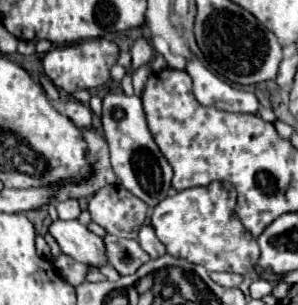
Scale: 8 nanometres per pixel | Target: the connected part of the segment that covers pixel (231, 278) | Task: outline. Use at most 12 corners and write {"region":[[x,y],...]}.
{"region":[[210,273],[210,279],[222,287],[238,287],[242,275]]}

